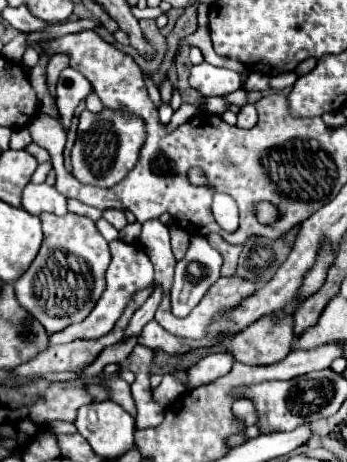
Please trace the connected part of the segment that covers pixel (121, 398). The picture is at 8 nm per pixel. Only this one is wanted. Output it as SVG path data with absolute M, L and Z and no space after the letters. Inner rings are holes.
M109 376L109 378L103 378L103 382L109 386L111 390L111 400L117 402L119 406L123 406L133 418L137 414L137 410L133 408L133 398L131 398L131 390L129 390L129 384L125 380L121 380L119 376Z

